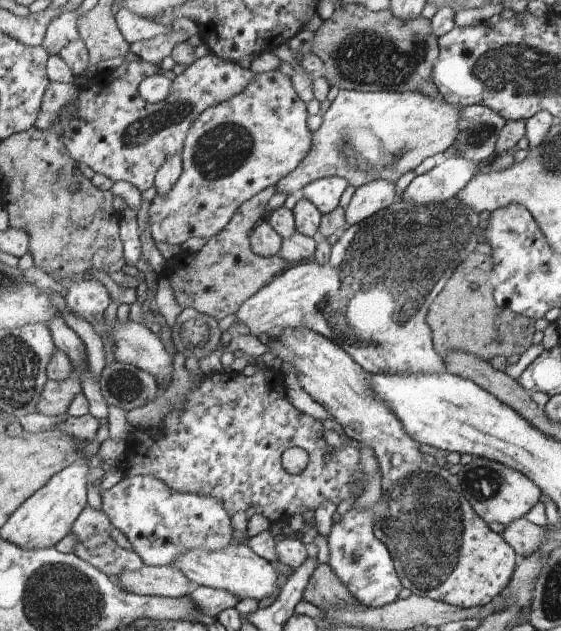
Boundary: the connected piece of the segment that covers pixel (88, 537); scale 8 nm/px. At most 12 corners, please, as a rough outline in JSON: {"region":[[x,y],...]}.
{"region":[[89,505],[71,533],[74,553],[108,575],[138,571],[136,550],[112,539],[114,523]]}

